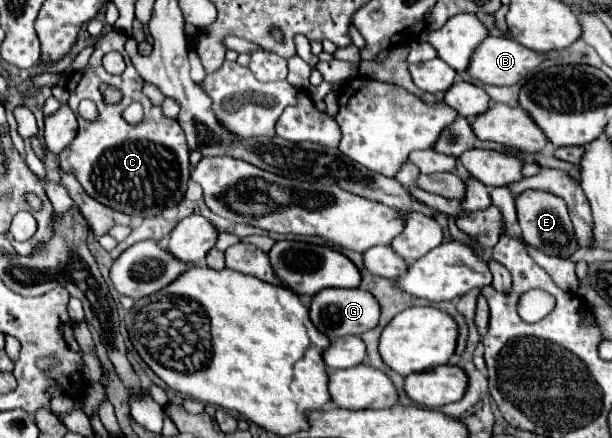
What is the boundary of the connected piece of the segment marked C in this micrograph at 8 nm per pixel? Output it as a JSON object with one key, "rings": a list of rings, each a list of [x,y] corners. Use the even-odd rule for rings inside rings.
{"rings":[[[111,29],[95,41],[95,49],[89,57],[89,63],[83,71],[73,71],[67,77],[69,91],[69,107],[75,111],[79,129],[69,147],[65,147],[59,155],[61,171],[75,175],[75,179],[83,185],[83,189],[97,199],[99,203],[139,217],[159,215],[165,207],[175,205],[183,199],[187,181],[189,181],[189,147],[185,143],[185,133],[181,131],[175,119],[163,115],[159,107],[153,107],[151,101],[143,93],[145,81],[137,75],[131,59],[125,53],[127,35]],[[107,51],[119,51],[125,57],[127,69],[121,75],[111,75],[103,69],[101,57]],[[99,83],[107,83],[121,91],[123,99],[117,105],[99,105]],[[83,99],[91,99],[99,109],[99,119],[93,123],[85,123],[79,117],[77,105]],[[133,101],[139,101],[145,109],[145,119],[139,125],[129,125],[121,117],[121,111],[129,107]]]}

